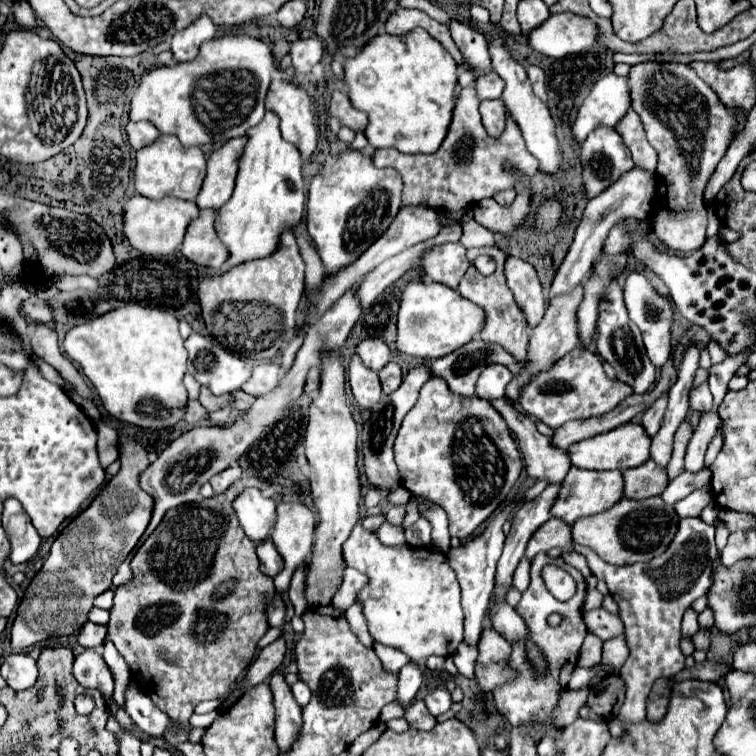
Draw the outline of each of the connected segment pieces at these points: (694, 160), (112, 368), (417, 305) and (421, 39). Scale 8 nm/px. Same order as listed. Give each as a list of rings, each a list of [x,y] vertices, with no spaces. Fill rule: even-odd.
[[[643,62],[631,66],[631,98],[633,110],[641,116],[641,122],[647,132],[649,144],[659,152],[657,164],[657,196],[655,196],[655,230],[659,244],[665,244],[679,252],[693,252],[705,242],[707,228],[707,210],[703,204],[705,186],[725,156],[727,146],[731,144],[731,128],[735,120],[731,120],[731,112],[723,106],[719,96],[713,92],[709,84],[705,84],[689,64],[671,64],[671,62]]]
[[[127,304],[113,308],[107,314],[89,320],[87,324],[73,326],[65,334],[63,348],[69,358],[79,362],[83,374],[95,386],[105,410],[111,416],[141,428],[169,428],[183,418],[187,404],[187,390],[183,386],[183,374],[187,370],[187,350],[183,342],[185,340],[179,334],[179,322],[171,312],[141,304]]]
[[[409,282],[399,308],[399,336],[397,348],[403,354],[419,356],[419,358],[441,358],[457,348],[465,346],[473,340],[475,334],[483,330],[485,312],[471,300],[459,296],[453,288],[445,284],[423,284],[423,282]]]
[[[415,28],[403,36],[375,36],[375,40],[359,52],[359,56],[345,60],[345,82],[349,84],[349,98],[355,108],[369,114],[365,136],[375,150],[397,148],[409,154],[431,154],[447,136],[457,98],[457,64],[451,60],[451,54],[447,54],[447,50],[421,28]]]

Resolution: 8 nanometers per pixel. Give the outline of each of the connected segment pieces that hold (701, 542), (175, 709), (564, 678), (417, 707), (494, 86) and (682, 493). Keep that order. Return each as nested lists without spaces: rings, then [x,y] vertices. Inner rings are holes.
[[[685,518],[679,524],[679,532],[667,552],[647,564],[613,566],[603,562],[591,548],[573,542],[573,550],[587,558],[591,572],[607,582],[607,588],[619,608],[619,618],[625,624],[625,642],[629,646],[629,658],[621,668],[621,678],[627,682],[627,696],[619,710],[619,716],[609,720],[611,736],[623,734],[623,722],[639,722],[645,718],[645,704],[651,686],[657,678],[673,678],[683,670],[685,656],[679,648],[681,618],[691,602],[711,588],[711,564],[715,562],[715,528],[701,518]]]
[[[241,478],[237,480],[233,486],[229,486],[223,494],[217,494],[217,496],[211,496],[211,498],[203,498],[199,500],[197,504],[183,504],[183,506],[177,506],[177,508],[171,508],[161,524],[155,528],[155,532],[141,544],[141,548],[135,552],[135,556],[131,558],[131,572],[133,572],[133,580],[125,586],[119,586],[115,590],[115,602],[113,602],[113,608],[111,608],[111,620],[107,624],[109,628],[109,638],[113,640],[113,644],[117,646],[119,654],[125,658],[129,670],[131,670],[131,676],[133,680],[137,682],[137,686],[161,708],[161,712],[167,712],[169,720],[171,720],[171,726],[175,726],[175,732],[171,731],[171,728],[165,732],[164,738],[169,744],[181,744],[188,741],[191,727],[189,726],[189,719],[193,714],[193,708],[203,702],[203,700],[223,700],[235,680],[247,670],[247,666],[251,664],[253,656],[255,656],[255,646],[259,642],[259,638],[269,630],[269,624],[267,624],[267,616],[265,616],[265,606],[267,602],[271,600],[273,596],[273,578],[261,574],[259,570],[259,558],[255,554],[255,544],[251,540],[247,540],[243,528],[239,528],[239,522],[235,520],[235,512],[231,508],[231,500],[235,500],[235,496],[239,492],[243,492],[243,488],[249,486],[249,478]]]
[[[537,554],[533,560],[531,560],[531,584],[529,588],[523,592],[521,596],[521,602],[515,606],[517,614],[525,620],[527,624],[527,636],[517,640],[515,644],[511,644],[511,656],[509,656],[509,668],[517,672],[515,680],[503,684],[503,686],[497,686],[493,688],[493,702],[499,710],[501,716],[507,718],[507,722],[511,726],[525,726],[529,722],[535,722],[535,746],[539,744],[541,740],[541,732],[543,732],[543,726],[551,720],[551,712],[555,710],[555,706],[559,704],[561,700],[561,694],[567,690],[567,684],[569,684],[569,678],[571,678],[571,672],[575,670],[577,666],[577,658],[579,658],[579,648],[585,640],[585,634],[587,634],[587,626],[583,622],[583,600],[585,600],[585,594],[587,594],[587,584],[585,584],[585,578],[581,576],[579,570],[575,570],[573,566],[565,564],[565,560],[559,556],[559,558],[551,558],[547,554]],[[547,564],[557,564],[561,568],[565,568],[577,582],[577,592],[571,600],[567,602],[559,602],[557,598],[551,596],[551,592],[545,588],[545,582],[541,578],[541,570],[543,566]],[[549,614],[561,614],[563,616],[563,622],[559,626],[549,626],[547,624],[547,618]],[[527,640],[533,640],[537,646],[543,648],[545,652],[545,658],[549,662],[549,674],[543,678],[543,680],[535,680],[533,676],[533,670],[527,666],[525,662],[525,642]]]
[[[415,700],[413,704],[409,704],[405,708],[405,720],[415,730],[431,730],[437,724],[435,718],[429,714],[429,710],[427,710],[423,700]]]
[[[495,72],[479,74],[475,78],[475,92],[477,92],[479,100],[499,98],[503,92],[503,80],[499,80],[499,76],[495,76]]]
[[[703,468],[699,474],[695,472],[683,472],[679,474],[677,478],[673,478],[669,482],[669,486],[665,488],[665,492],[661,494],[661,498],[667,502],[667,504],[675,504],[679,500],[683,500],[685,496],[689,496],[691,492],[703,488],[709,484],[709,468]]]

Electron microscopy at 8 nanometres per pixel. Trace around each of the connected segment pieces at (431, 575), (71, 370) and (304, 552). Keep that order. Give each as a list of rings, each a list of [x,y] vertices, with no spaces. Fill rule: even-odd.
[[[357,524],[351,536],[343,544],[343,556],[347,566],[357,568],[369,580],[365,588],[359,592],[359,602],[363,604],[363,614],[369,624],[369,632],[373,640],[403,650],[413,662],[421,666],[425,672],[425,660],[431,654],[451,656],[457,644],[463,640],[463,610],[461,610],[461,588],[453,568],[447,564],[445,554],[435,552],[431,548],[411,548],[411,546],[385,546],[379,542],[375,532],[365,530]]]
[[[37,324],[33,328],[33,334],[31,334],[31,346],[35,350],[35,354],[39,354],[45,362],[49,362],[53,368],[59,370],[59,374],[71,382],[77,390],[77,394],[81,398],[89,398],[93,400],[93,394],[91,390],[87,388],[85,380],[81,378],[81,374],[77,372],[77,368],[71,364],[69,358],[65,358],[59,350],[59,342],[57,342],[57,332],[53,328],[49,328],[47,324]]]
[[[301,502],[277,504],[277,520],[271,534],[283,558],[283,570],[275,576],[275,588],[285,594],[293,572],[309,558],[315,534],[315,514]]]

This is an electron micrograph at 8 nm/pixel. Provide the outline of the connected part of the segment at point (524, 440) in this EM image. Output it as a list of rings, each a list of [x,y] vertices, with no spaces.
[[[497,398],[497,400],[489,400],[489,402],[503,416],[503,420],[507,422],[511,434],[517,438],[519,450],[525,456],[527,474],[535,476],[535,480],[549,480],[549,482],[559,480],[561,482],[567,476],[569,468],[571,468],[571,460],[569,460],[567,452],[559,452],[559,448],[551,448],[551,438],[539,434],[537,428],[535,428],[535,422],[527,414],[519,414],[517,408],[515,408],[515,404],[511,404],[507,398]]]

